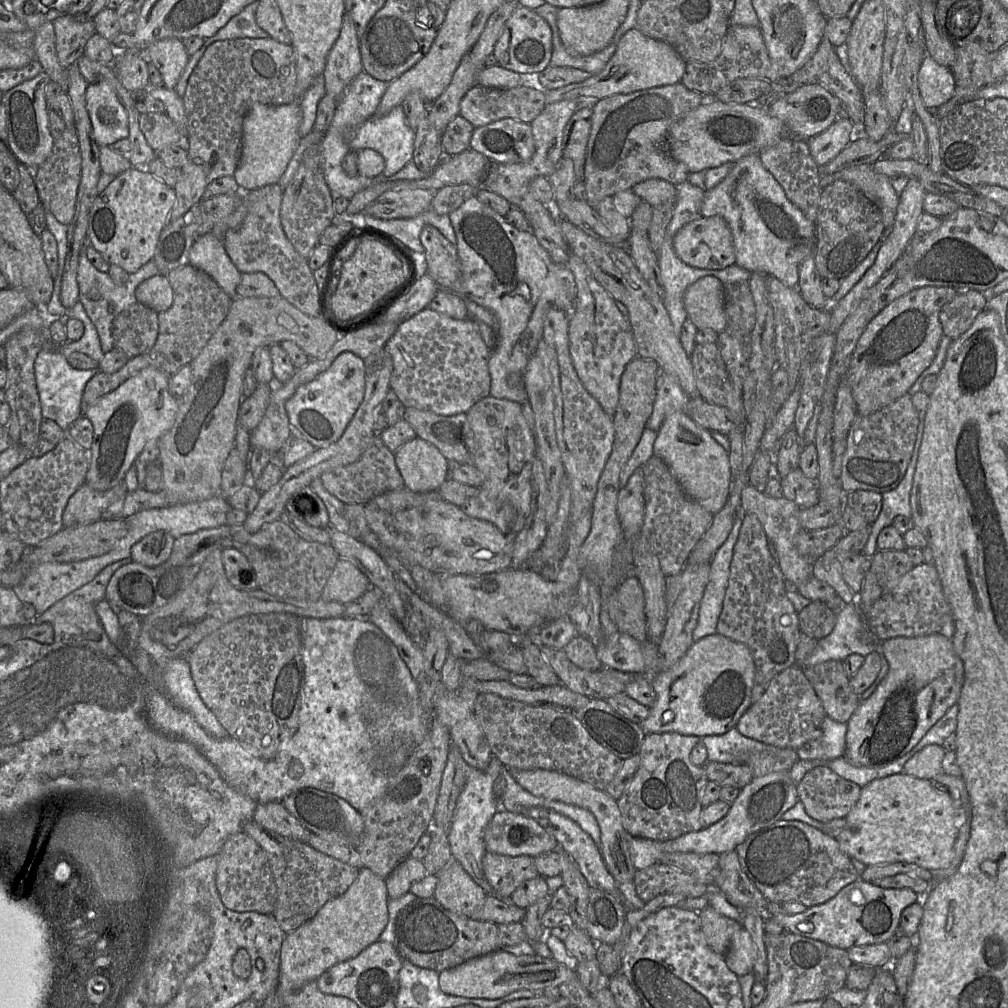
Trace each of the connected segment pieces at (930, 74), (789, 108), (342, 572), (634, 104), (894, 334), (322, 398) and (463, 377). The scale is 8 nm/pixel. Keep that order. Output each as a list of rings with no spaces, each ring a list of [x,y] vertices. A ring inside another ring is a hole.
[[[925,54],[918,73],[918,89],[926,109],[936,110],[953,96],[956,82],[951,68],[938,64],[930,55]]]
[[[820,83],[802,85],[794,92],[777,98],[767,107],[771,116],[778,118],[785,126],[788,136],[808,141],[828,129],[840,116],[841,104]]]
[[[340,559],[320,598],[347,604],[362,596],[370,587],[368,578],[356,565],[346,559]]]
[[[681,83],[615,94],[592,104],[591,129],[583,167],[584,197],[594,208],[600,201],[620,191],[652,178],[665,180],[674,186],[685,182],[690,174],[686,165],[669,154],[667,136],[674,123],[684,118],[706,100],[700,93]]]
[[[951,287],[912,289],[887,305],[869,322],[857,342],[846,374],[857,415],[877,412],[909,392],[935,358],[944,335],[939,313],[957,292]]]
[[[343,352],[337,356],[332,365],[314,380],[300,386],[286,402],[285,408],[290,425],[296,427],[313,446],[326,448],[338,441],[352,420],[361,404],[365,392],[365,363],[352,352]]]
[[[428,306],[402,322],[384,348],[393,361],[390,388],[405,407],[452,416],[467,413],[472,405],[489,396],[488,359],[491,350],[486,346],[478,326],[471,318],[455,319]]]

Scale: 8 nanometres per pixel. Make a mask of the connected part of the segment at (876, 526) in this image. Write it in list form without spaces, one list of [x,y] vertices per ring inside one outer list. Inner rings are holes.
[[[919,422],[917,438],[905,475],[898,486],[890,491],[882,493],[882,509],[878,518],[871,524],[871,532],[862,552],[868,558],[872,558],[878,551],[877,538],[881,530],[893,524],[897,515],[903,515],[911,519],[910,494],[913,478],[918,461],[918,453],[923,435],[924,422]]]

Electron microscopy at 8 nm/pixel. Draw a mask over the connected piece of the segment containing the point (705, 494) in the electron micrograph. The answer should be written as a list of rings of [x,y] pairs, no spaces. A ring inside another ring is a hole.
[[[685,411],[668,415],[658,431],[653,452],[670,468],[685,494],[712,514],[718,513],[728,501],[732,480],[729,457],[710,432],[696,424]]]

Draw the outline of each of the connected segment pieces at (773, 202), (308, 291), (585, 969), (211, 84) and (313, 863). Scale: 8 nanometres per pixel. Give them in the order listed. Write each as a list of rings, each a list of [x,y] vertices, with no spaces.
[[[760,153],[734,163],[718,185],[705,191],[701,214],[703,217],[720,216],[727,222],[733,237],[735,264],[751,273],[772,276],[794,286],[801,262],[810,255],[815,256],[814,223],[789,201],[782,186],[763,167]]]
[[[271,184],[242,194],[242,202],[248,209],[244,221],[226,232],[224,248],[241,273],[263,272],[277,286],[282,297],[309,316],[323,318],[322,291],[319,289],[309,267],[308,259],[302,257],[287,238],[280,220],[282,188]]]
[[[502,949],[470,959],[459,966],[440,972],[438,982],[442,992],[447,995],[465,998],[497,999],[517,990],[532,990],[535,992],[542,992],[543,990],[550,987],[558,987],[561,984],[569,982],[576,977],[580,979],[580,982],[590,994],[596,993],[599,989],[606,986],[606,979],[601,973],[599,963],[596,958],[579,963],[575,970],[570,970],[563,964],[555,961],[552,957],[544,958],[538,954],[516,956],[504,952]]]
[[[268,38],[219,40],[199,60],[183,95],[188,123],[187,161],[179,169],[175,204],[169,222],[200,204],[206,187],[216,178],[233,176],[241,155],[243,121],[254,103],[284,105],[295,102],[296,60],[291,45]]]
[[[254,820],[243,826],[243,831],[251,836],[265,851],[276,885],[276,903],[273,912],[278,925],[285,933],[290,933],[313,918],[319,909],[329,900],[342,895],[357,879],[360,869],[328,856],[310,844],[269,832]]]

